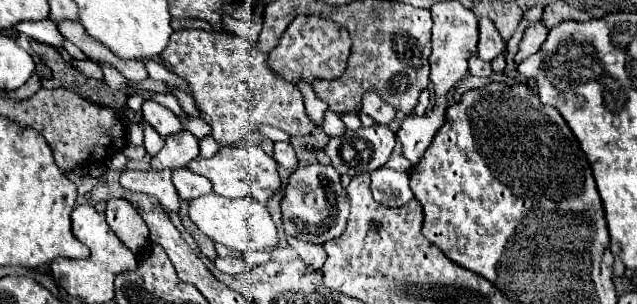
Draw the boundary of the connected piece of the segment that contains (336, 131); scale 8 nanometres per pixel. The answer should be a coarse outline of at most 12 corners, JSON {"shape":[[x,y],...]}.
{"shape":[[333,111],[325,113],[323,131],[329,137],[341,137],[345,123]]}

